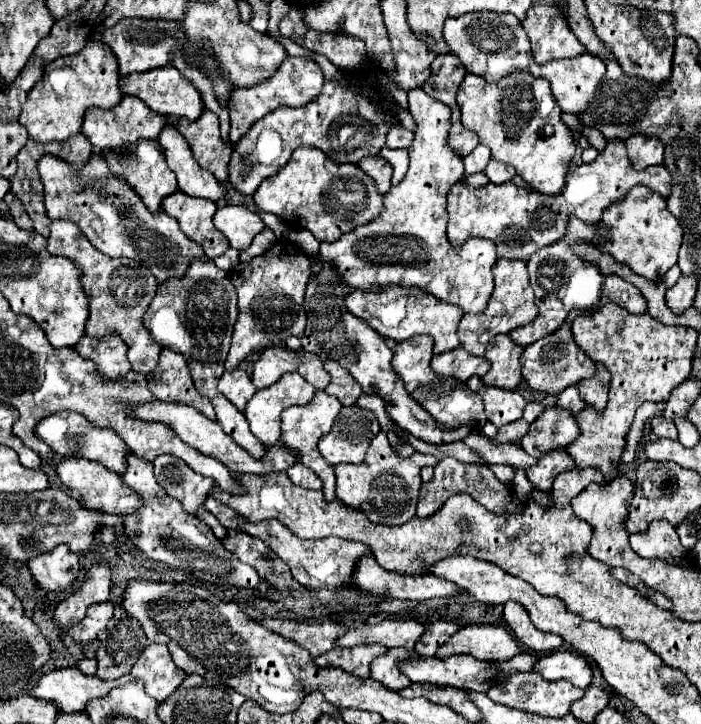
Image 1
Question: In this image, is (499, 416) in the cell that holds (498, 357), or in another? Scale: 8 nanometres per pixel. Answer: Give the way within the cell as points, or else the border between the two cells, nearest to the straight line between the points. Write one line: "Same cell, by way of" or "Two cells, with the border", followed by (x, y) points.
Two cells, with the border (482, 377), (484, 384), (487, 384), (488, 386), (497, 386), (501, 389), (516, 390)

